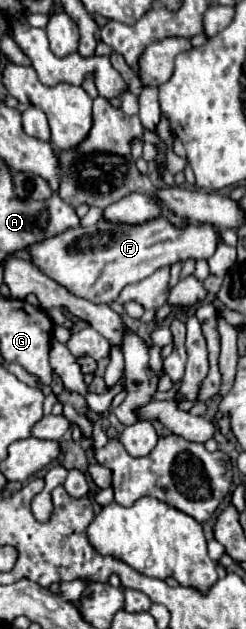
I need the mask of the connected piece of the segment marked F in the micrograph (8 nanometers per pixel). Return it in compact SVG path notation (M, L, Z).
M158 215L140 225L124 225L102 219L94 227L74 227L30 245L28 253L44 275L66 287L76 297L112 303L126 285L138 283L162 267L170 267L186 259L210 259L220 241L218 229L210 223L188 223L176 227L164 215Z

